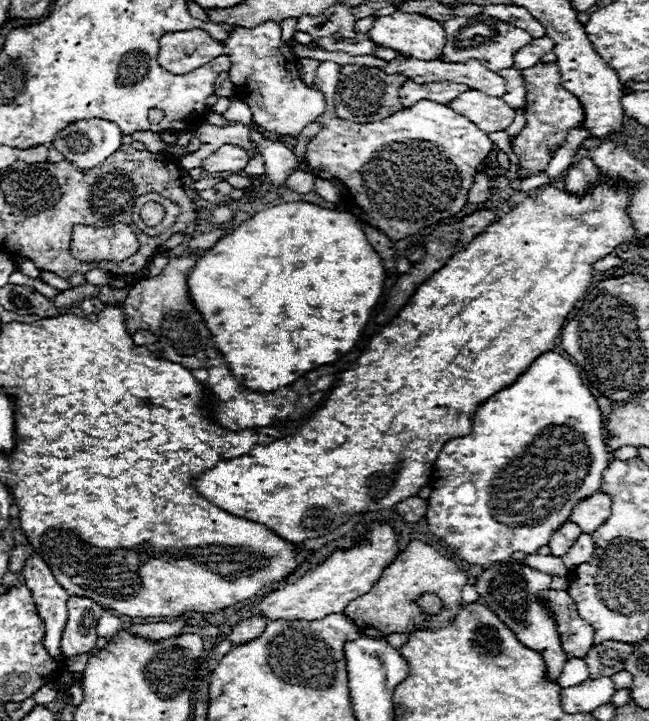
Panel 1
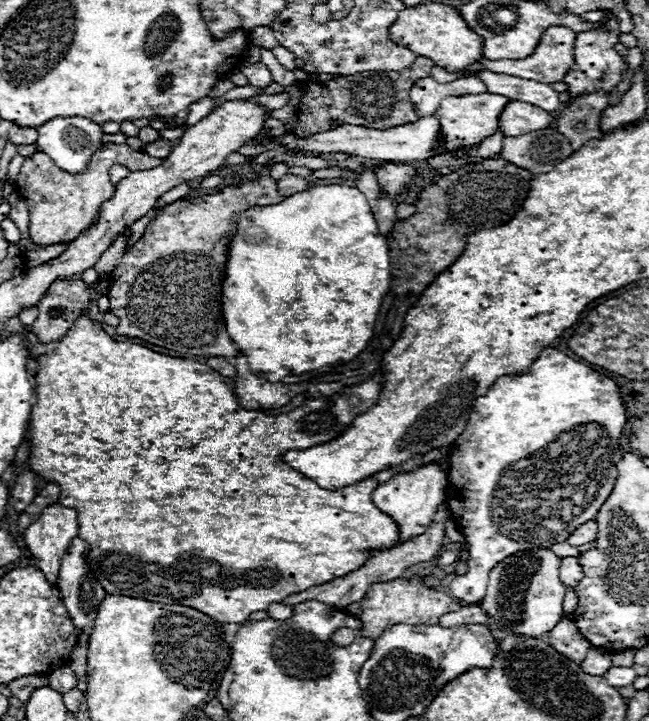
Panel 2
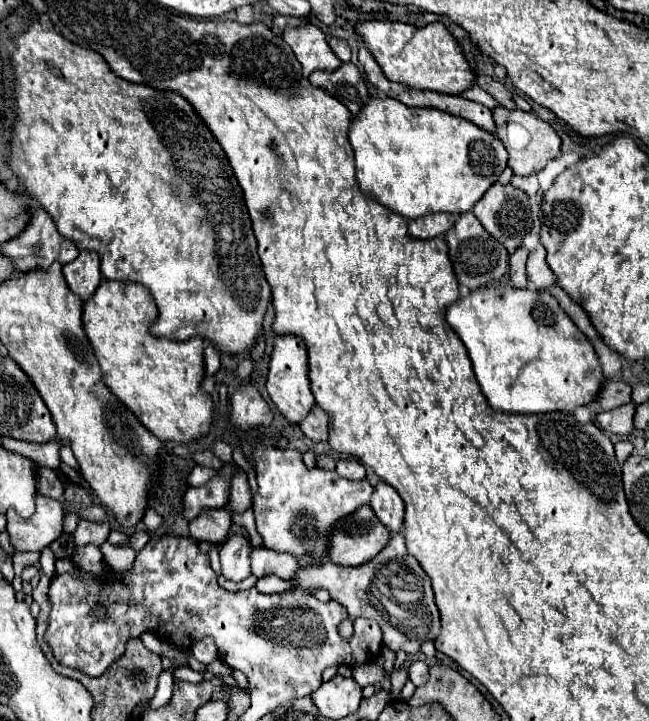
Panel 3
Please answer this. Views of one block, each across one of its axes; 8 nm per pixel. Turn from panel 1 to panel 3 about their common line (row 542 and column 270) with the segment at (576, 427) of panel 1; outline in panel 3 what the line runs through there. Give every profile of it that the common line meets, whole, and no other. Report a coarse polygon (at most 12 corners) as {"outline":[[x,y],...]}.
{"outline":[[258,444],[264,546],[328,562],[328,532],[368,480]]}

